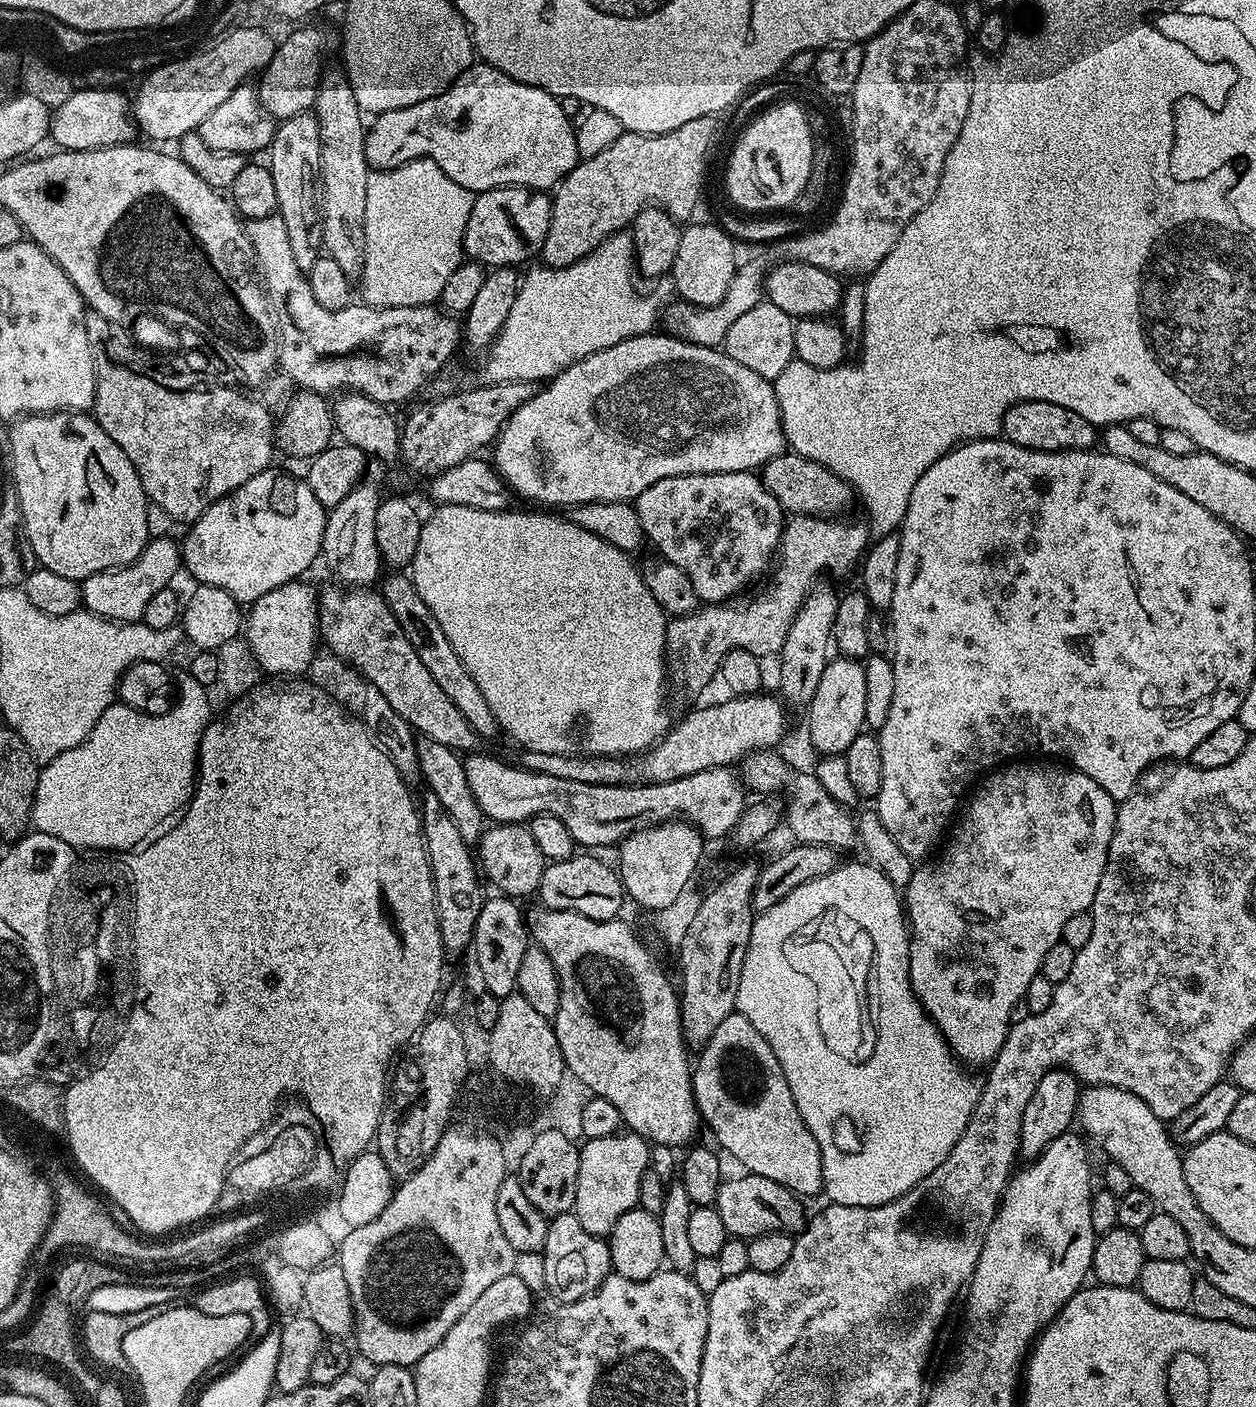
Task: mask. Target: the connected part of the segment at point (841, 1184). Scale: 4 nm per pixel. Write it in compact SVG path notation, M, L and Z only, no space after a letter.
M862 862L862 864L841 863L830 874L826 874L822 878L814 878L810 882L790 890L790 894L786 894L786 898L782 898L774 906L770 906L770 910L763 912L762 918L756 918L752 921L750 946L746 950L746 958L742 962L742 978L738 986L736 1011L741 1012L746 1018L750 1018L750 1026L754 1026L754 1030L758 1030L758 1034L762 1034L762 1038L766 1038L766 1042L770 1042L770 1046L774 1050L774 1058L778 1058L778 1062L782 1066L782 1074L786 1074L786 1082L790 1082L790 1094L794 1094L794 1102L798 1106L798 1114L802 1114L802 1122L806 1122L810 1134L814 1134L814 1138L818 1142L818 1150L822 1150L823 1195L825 1197L829 1196L827 1199L833 1204L841 1204L842 1206L878 1206L879 1204L890 1202L894 1198L906 1194L914 1186L918 1186L918 1182L922 1182L922 1178L926 1178L934 1169L942 1166L942 1162L946 1162L950 1150L954 1150L954 1142L958 1142L962 1130L966 1130L966 1122L970 1122L970 1114L974 1114L974 1106L980 1097L978 1080L975 1080L968 1072L960 1072L961 1065L956 1057L952 1055L952 1049L948 1047L948 1043L944 1041L944 1036L938 1030L938 1026L929 1018L926 1010L921 1006L920 1000L914 994L912 983L910 982L909 939L910 933L906 923L906 908L902 903L901 893L891 884L889 878L886 878L886 874L880 872L875 865L869 862Z

